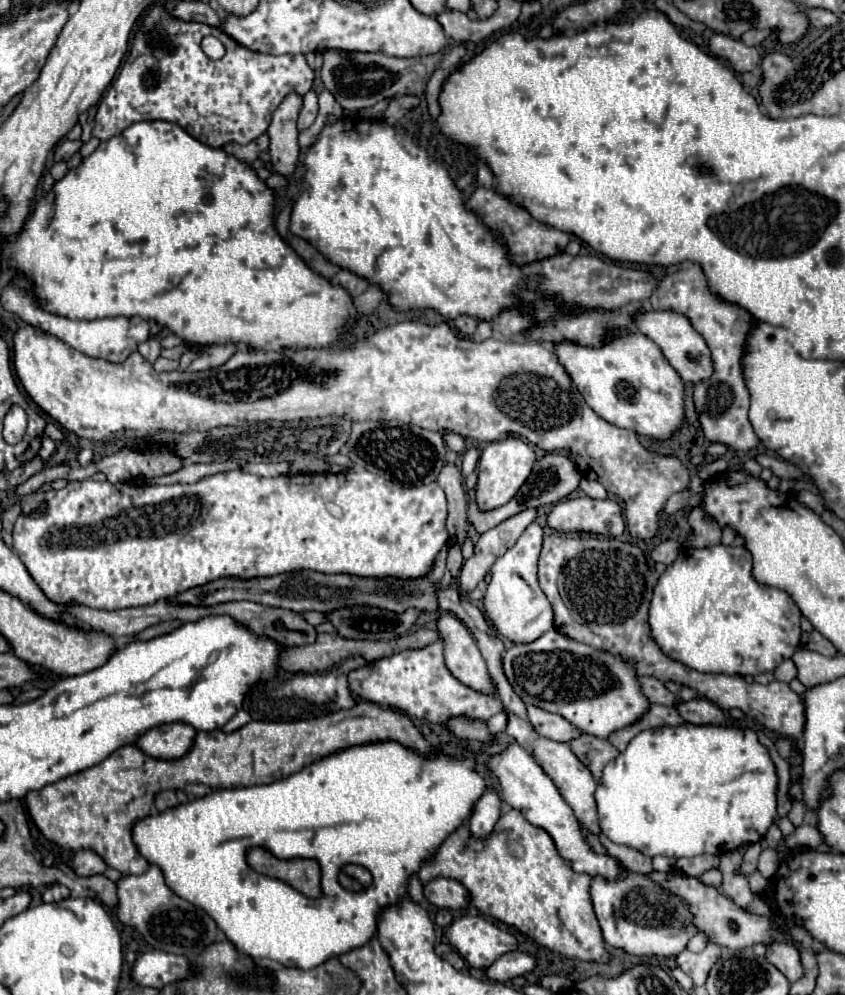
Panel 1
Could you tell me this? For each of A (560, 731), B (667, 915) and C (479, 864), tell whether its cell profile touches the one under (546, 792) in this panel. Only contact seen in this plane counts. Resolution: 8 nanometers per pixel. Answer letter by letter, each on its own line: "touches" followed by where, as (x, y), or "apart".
A: apart
B: touches (608, 877)
C: touches (552, 840)

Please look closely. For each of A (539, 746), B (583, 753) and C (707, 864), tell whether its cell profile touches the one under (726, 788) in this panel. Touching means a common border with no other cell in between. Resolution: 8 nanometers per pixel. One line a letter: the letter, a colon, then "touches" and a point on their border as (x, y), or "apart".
A: touches (596, 807)
B: touches (607, 764)
C: touches (697, 855)

